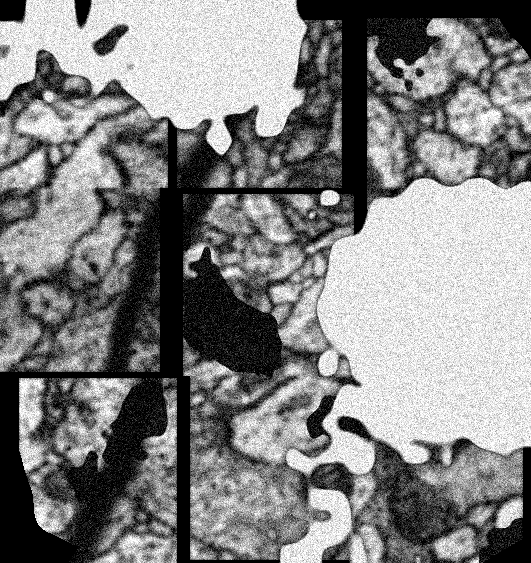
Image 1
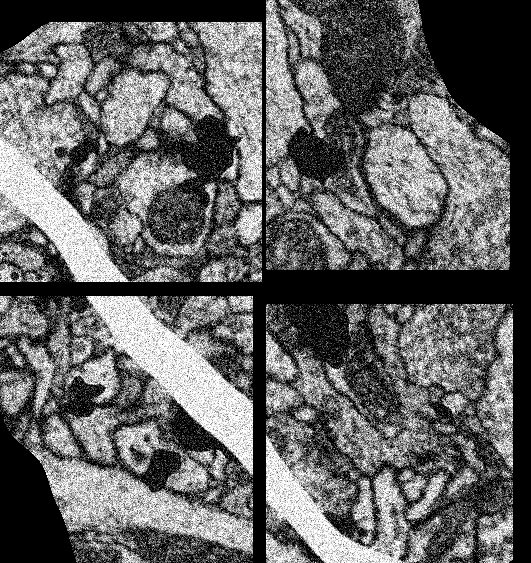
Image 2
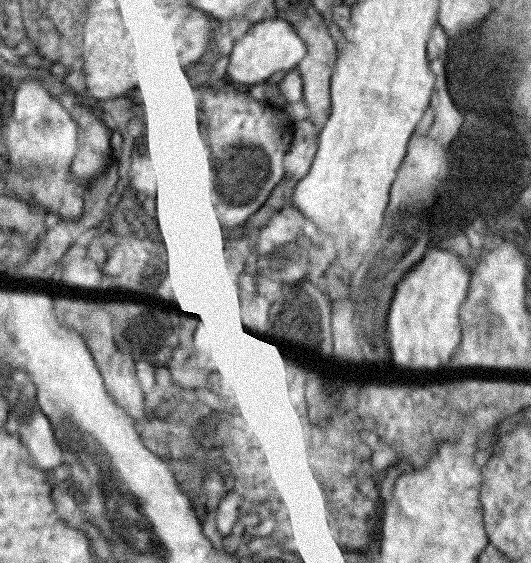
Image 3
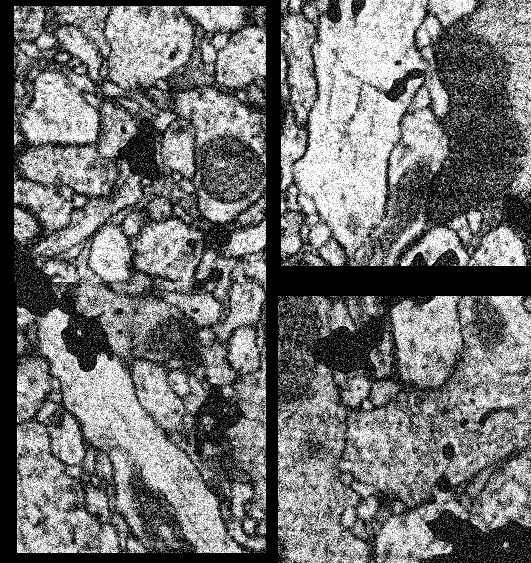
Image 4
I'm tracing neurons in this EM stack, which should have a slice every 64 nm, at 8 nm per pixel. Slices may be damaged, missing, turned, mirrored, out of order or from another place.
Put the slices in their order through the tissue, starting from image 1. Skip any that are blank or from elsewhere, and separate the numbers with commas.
1, 4, 3, 2

